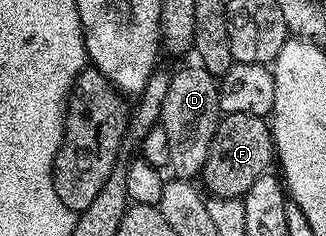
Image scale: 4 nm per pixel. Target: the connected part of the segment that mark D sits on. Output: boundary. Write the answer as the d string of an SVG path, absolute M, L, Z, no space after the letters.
M202 66L183 68L169 82L159 124L165 130L171 155L170 171L178 179L194 181L202 173L209 158L209 146L221 119L219 110L219 81Z

